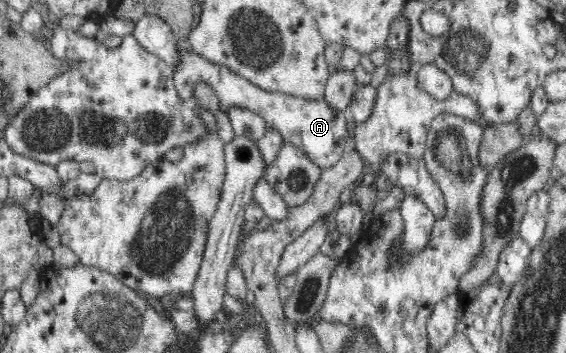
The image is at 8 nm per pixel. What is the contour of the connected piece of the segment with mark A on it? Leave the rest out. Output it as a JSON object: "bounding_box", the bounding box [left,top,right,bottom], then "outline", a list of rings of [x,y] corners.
{"bounding_box":[173,39,349,169],"outline":[[[178,39],[176,49],[180,53],[180,64],[176,66],[173,81],[181,100],[190,101],[193,97],[194,86],[201,80],[210,84],[219,98],[221,107],[248,108],[259,114],[267,122],[268,127],[274,128],[286,143],[300,148],[320,169],[332,168],[348,148],[349,127],[347,112],[334,111],[326,103],[324,97],[318,100],[308,100],[284,93],[268,92],[254,86],[248,80],[238,76],[228,67],[214,64],[203,56],[196,54],[185,40]]]}

